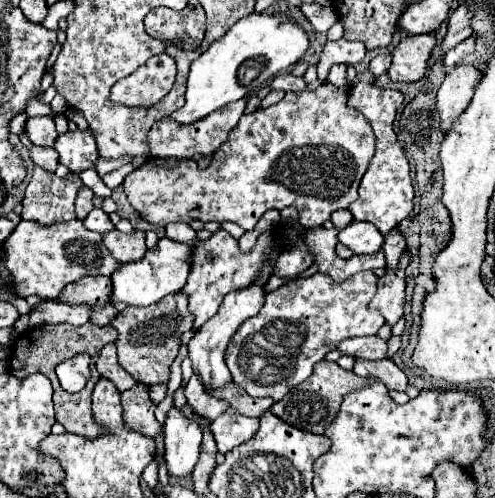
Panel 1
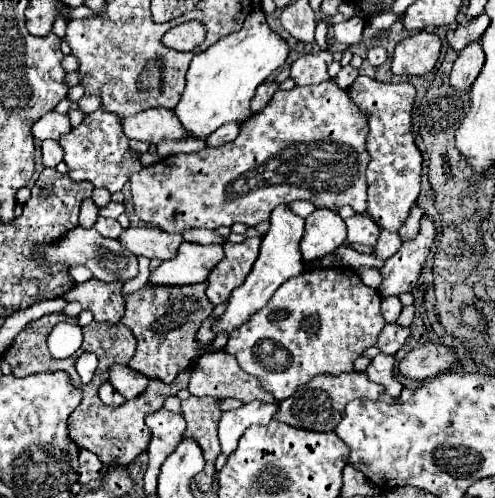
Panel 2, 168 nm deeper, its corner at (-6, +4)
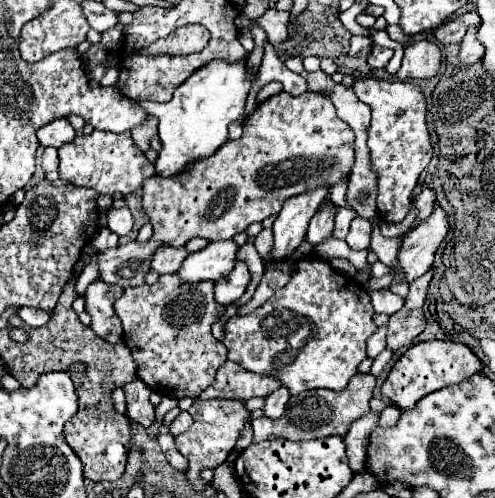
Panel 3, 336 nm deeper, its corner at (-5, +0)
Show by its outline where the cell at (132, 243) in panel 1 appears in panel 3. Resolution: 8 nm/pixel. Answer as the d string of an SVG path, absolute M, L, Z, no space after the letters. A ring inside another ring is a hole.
M160 244L152 256L152 268L158 274L172 274L180 268L180 264L186 256L188 256L188 252L184 246L182 248L170 248L168 244Z

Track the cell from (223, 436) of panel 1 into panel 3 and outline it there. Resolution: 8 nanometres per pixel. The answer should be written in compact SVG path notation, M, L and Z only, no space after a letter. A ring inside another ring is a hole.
M280 386L276 392L272 392L270 396L266 396L264 408L262 408L264 410L264 416L268 416L272 420L278 418L278 416L282 416L288 398L290 398L290 394L288 394L288 390L284 386Z

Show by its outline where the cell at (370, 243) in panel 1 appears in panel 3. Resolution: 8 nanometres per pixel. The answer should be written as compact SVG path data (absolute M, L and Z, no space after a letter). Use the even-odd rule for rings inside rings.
M354 218L352 224L350 224L350 232L346 236L346 242L352 250L364 250L370 246L370 232L372 232L372 226L368 220L364 218Z

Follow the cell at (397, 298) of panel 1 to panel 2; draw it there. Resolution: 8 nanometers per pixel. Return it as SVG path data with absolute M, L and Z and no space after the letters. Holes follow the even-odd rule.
M423 216L417 236L403 242L401 248L391 258L387 258L385 266L379 270L383 276L383 282L379 286L381 296L399 296L401 292L413 290L429 256L435 234L437 230L433 218Z

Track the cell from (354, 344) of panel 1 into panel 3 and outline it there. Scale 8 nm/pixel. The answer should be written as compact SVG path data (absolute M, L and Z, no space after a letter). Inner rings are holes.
M398 310L396 314L390 316L388 322L388 350L398 352L404 346L410 346L414 342L414 338L426 328L422 310Z

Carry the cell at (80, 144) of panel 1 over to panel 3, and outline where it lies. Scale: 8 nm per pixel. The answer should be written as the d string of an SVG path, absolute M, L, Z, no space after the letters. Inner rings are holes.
M94 130L92 134L76 136L70 144L62 144L58 148L60 158L60 178L74 186L94 188L100 194L130 194L138 190L144 178L154 176L154 164L140 152L140 148L132 142L130 132L114 134L104 130Z

